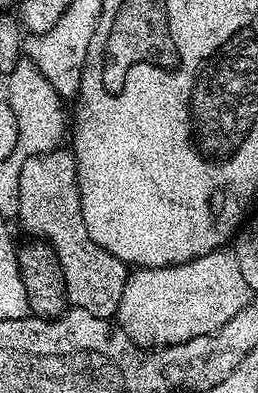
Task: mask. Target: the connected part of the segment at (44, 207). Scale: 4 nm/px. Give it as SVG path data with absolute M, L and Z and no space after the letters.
M71 148L52 149L38 157L26 159L22 163L22 175L18 175L18 211L16 217L22 228L32 239L47 241L58 255L64 282L68 288L68 303L73 309L90 311L90 315L105 319L115 318L118 303L122 299L122 291L128 282L129 266L107 253L94 239L90 239L90 231L86 231L86 223L82 219L82 203L78 191L78 175L76 174L76 156Z

